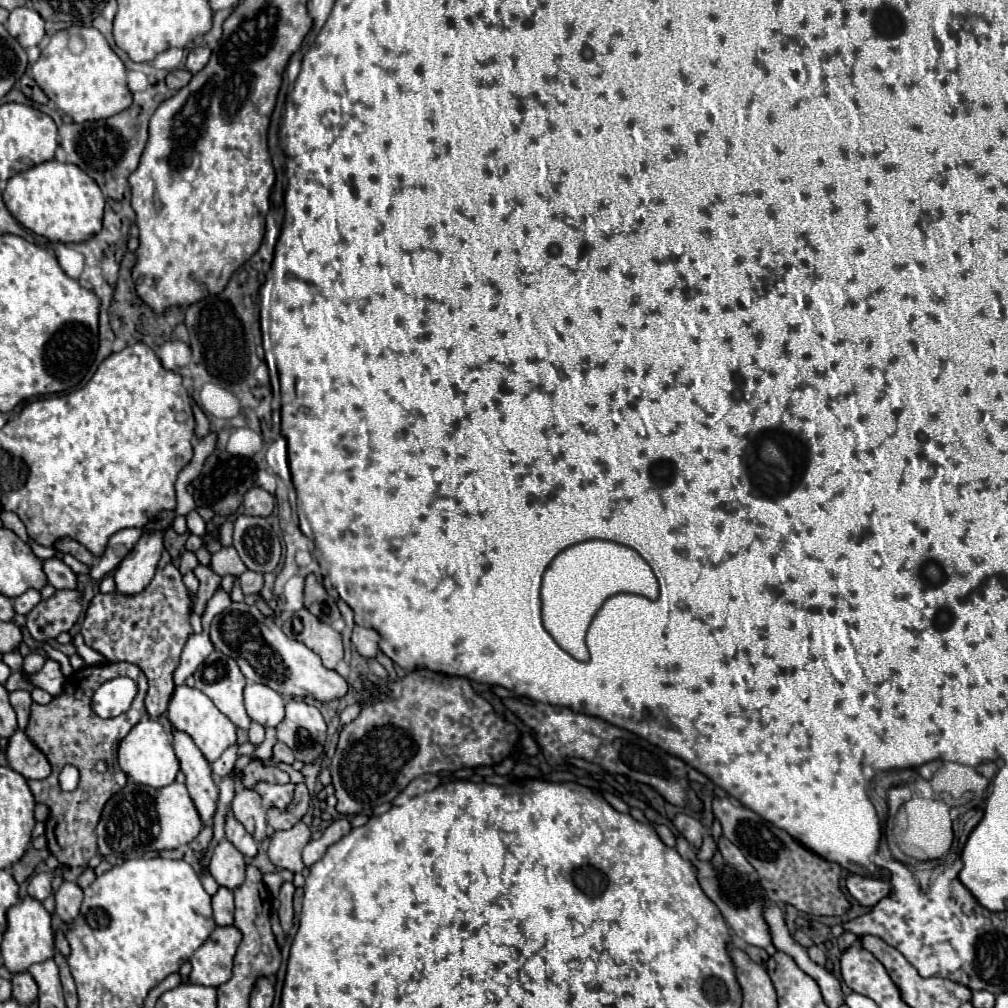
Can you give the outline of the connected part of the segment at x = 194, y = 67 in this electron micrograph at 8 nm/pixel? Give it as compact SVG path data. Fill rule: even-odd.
M194 47L186 59L186 69L190 73L198 73L200 69L204 69L204 65L210 59L210 49L208 47Z

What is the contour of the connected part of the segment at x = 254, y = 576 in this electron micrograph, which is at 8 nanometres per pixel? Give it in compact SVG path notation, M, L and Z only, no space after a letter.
M244 571L240 575L240 585L242 585L244 595L260 593L260 589L262 589L262 575L256 573L256 571Z

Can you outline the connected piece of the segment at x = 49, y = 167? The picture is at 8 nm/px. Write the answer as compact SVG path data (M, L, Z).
M52 159L8 179L4 203L12 217L36 235L60 243L84 243L100 233L106 199L94 179L82 169Z

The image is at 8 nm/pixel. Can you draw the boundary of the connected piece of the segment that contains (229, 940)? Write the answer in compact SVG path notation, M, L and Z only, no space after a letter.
M216 927L208 941L192 955L190 983L220 987L232 977L234 955L240 945L240 931L236 927Z

